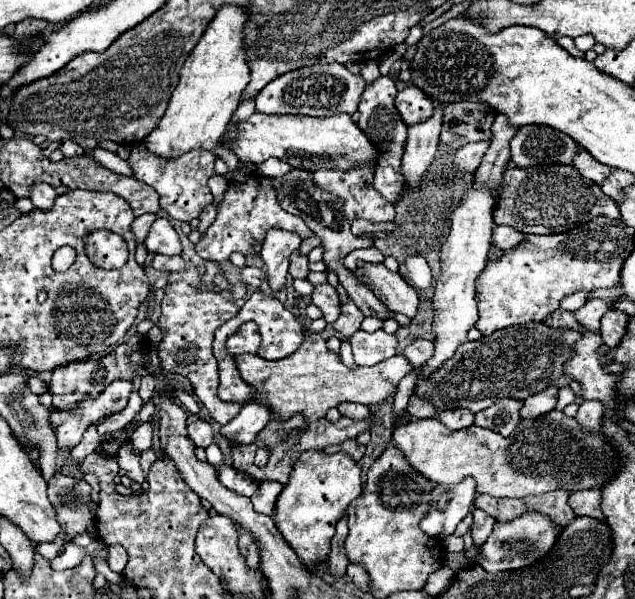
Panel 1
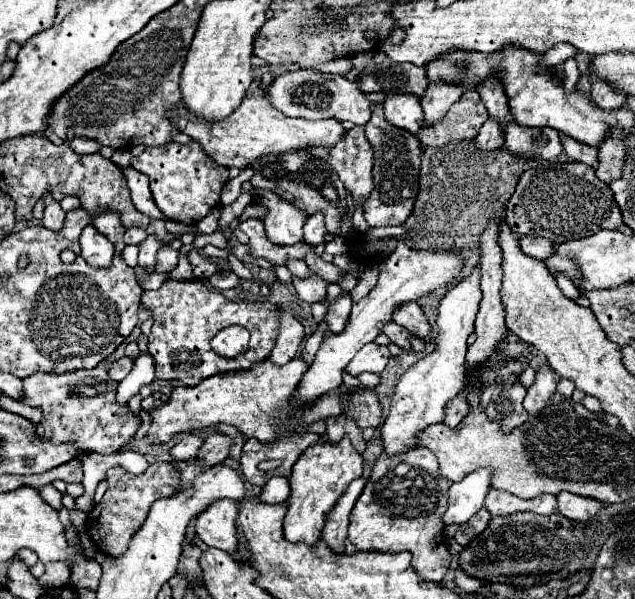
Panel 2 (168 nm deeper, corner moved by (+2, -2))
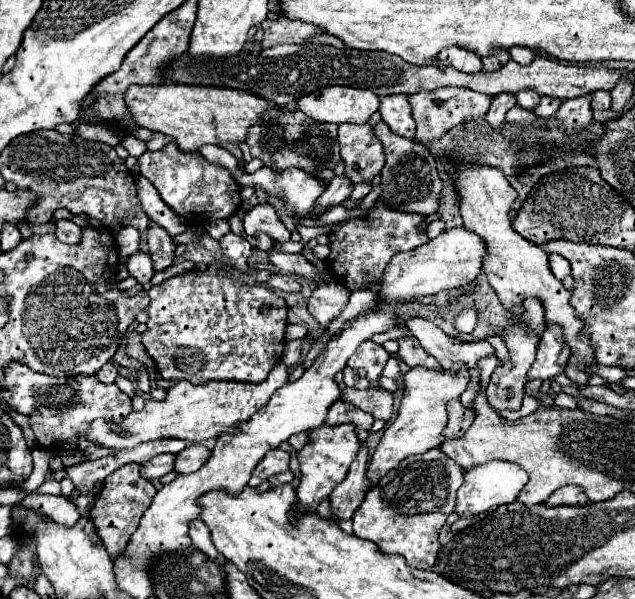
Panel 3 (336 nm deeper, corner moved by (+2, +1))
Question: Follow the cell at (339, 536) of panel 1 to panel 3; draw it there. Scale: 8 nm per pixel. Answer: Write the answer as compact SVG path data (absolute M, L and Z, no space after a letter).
M362 444L356 460L352 462L348 476L344 482L340 482L334 492L330 494L330 504L332 504L332 514L336 518L348 520L352 518L354 510L360 506L360 502L366 496L368 490L368 480L366 480L366 462L368 462L368 446Z

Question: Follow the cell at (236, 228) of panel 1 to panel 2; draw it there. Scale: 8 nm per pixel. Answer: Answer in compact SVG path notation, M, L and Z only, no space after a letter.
M248 203L246 207L244 207L244 211L242 211L242 215L240 215L240 221L246 221L246 219L260 219L260 221L264 221L264 217L266 217L266 213L268 213L268 209L266 207L262 207L260 203Z

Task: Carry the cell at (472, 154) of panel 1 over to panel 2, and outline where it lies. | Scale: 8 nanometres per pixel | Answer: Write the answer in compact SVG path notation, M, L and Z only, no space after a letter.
M486 121L480 129L480 133L476 135L474 139L474 145L482 151L494 151L498 149L500 145L504 145L504 139L502 139L502 133L500 133L500 127L496 121Z

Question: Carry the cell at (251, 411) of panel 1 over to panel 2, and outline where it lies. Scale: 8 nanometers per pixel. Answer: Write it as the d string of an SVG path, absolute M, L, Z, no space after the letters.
M210 433L208 437L206 437L202 449L198 451L196 459L198 459L200 465L212 467L216 463L222 463L230 455L230 449L232 449L234 441L232 441L230 435L224 435L224 433Z

